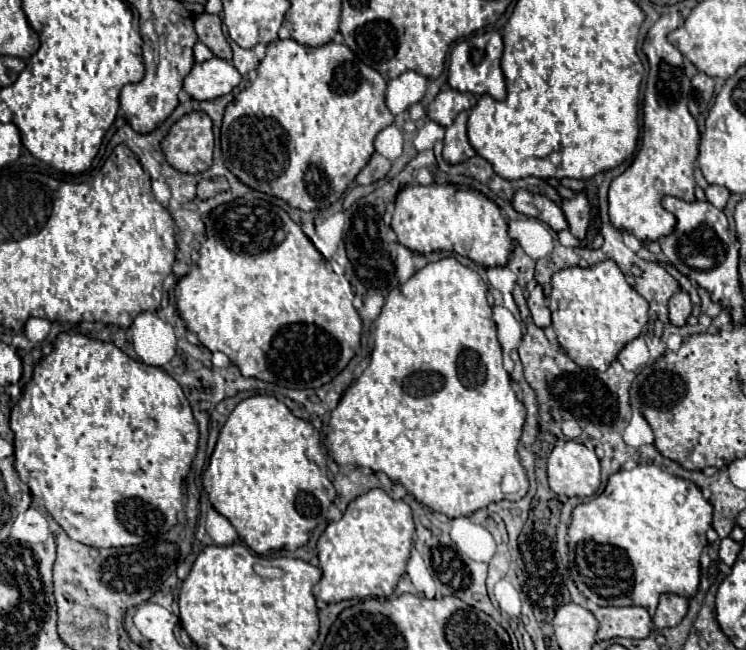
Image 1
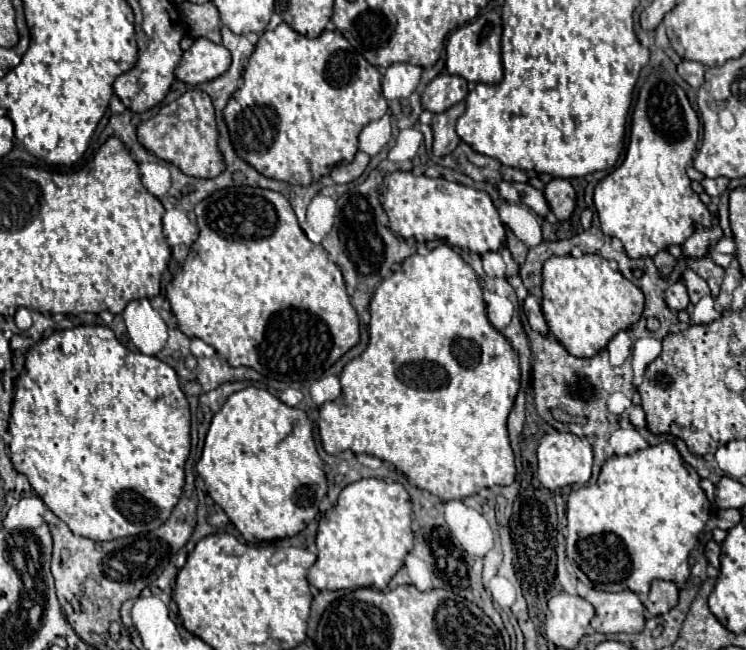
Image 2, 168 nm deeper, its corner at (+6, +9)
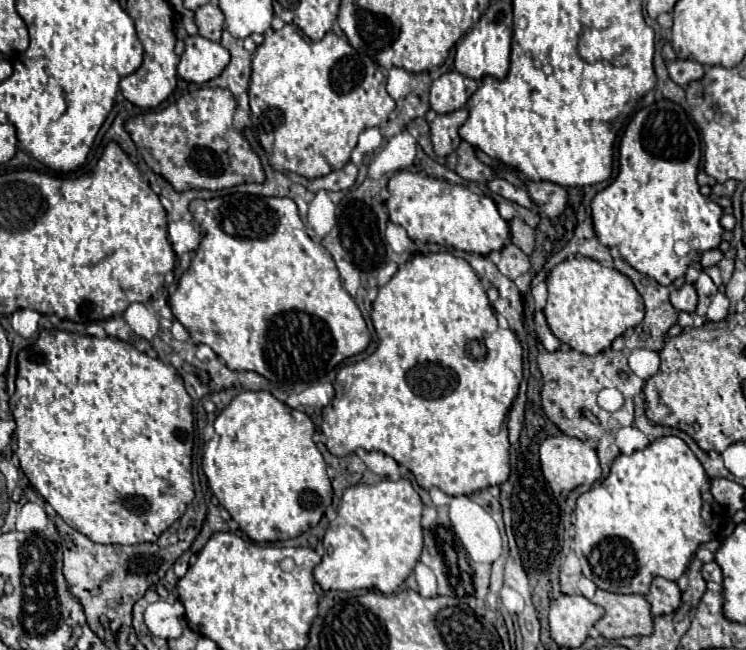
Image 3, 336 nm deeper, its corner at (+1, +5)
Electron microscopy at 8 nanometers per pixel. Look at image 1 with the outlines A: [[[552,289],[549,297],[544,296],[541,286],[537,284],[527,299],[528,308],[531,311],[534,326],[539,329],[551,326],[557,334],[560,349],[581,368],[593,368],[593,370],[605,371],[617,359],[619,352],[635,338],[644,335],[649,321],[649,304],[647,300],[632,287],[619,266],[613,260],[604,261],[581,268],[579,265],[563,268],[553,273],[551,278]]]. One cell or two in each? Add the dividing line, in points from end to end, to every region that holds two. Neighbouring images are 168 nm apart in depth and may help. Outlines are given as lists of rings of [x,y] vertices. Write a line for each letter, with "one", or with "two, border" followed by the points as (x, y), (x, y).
A: two, border (547, 297), (547, 307), (552, 324)

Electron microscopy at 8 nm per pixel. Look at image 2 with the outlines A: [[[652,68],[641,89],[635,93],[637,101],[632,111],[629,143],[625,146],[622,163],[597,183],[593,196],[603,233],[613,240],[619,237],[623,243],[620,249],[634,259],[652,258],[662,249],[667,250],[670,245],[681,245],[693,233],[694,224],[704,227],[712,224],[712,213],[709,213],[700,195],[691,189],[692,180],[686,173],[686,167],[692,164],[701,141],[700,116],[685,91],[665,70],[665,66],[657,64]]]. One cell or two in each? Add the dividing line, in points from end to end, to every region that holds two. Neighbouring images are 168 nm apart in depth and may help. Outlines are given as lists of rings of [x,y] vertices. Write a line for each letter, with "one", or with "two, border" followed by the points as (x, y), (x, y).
A: one

